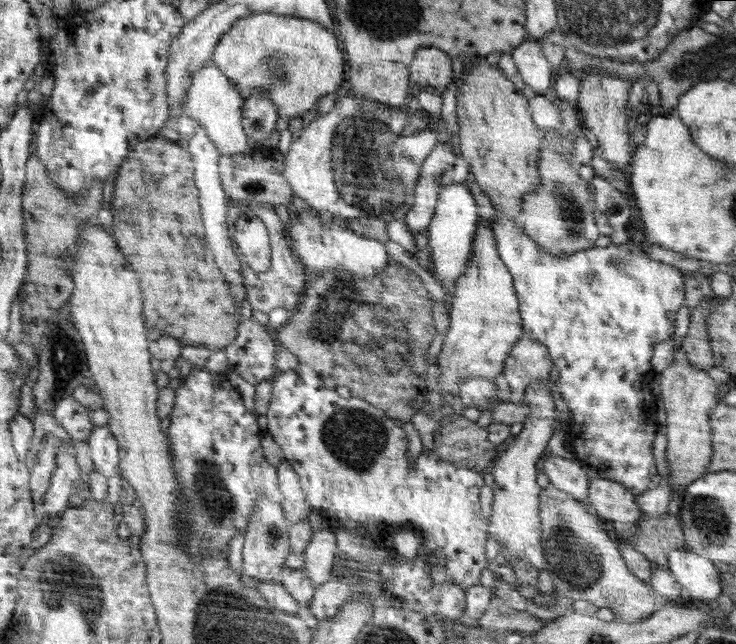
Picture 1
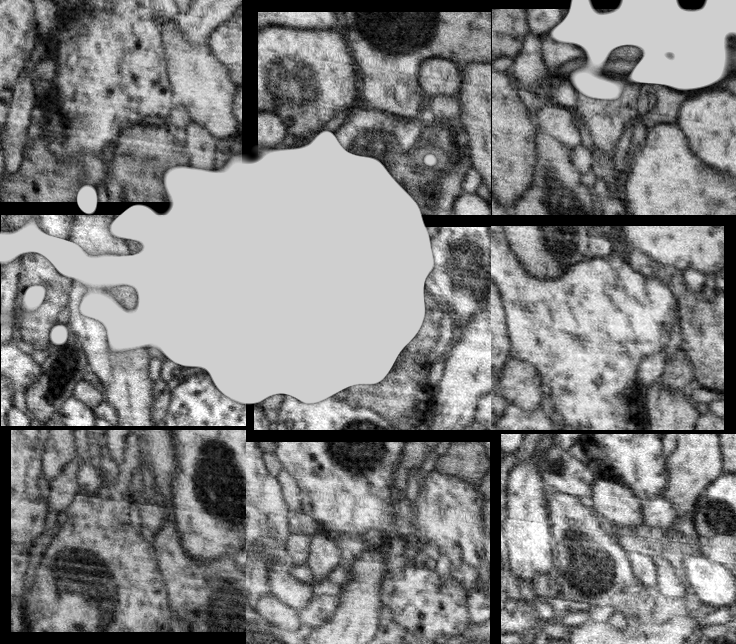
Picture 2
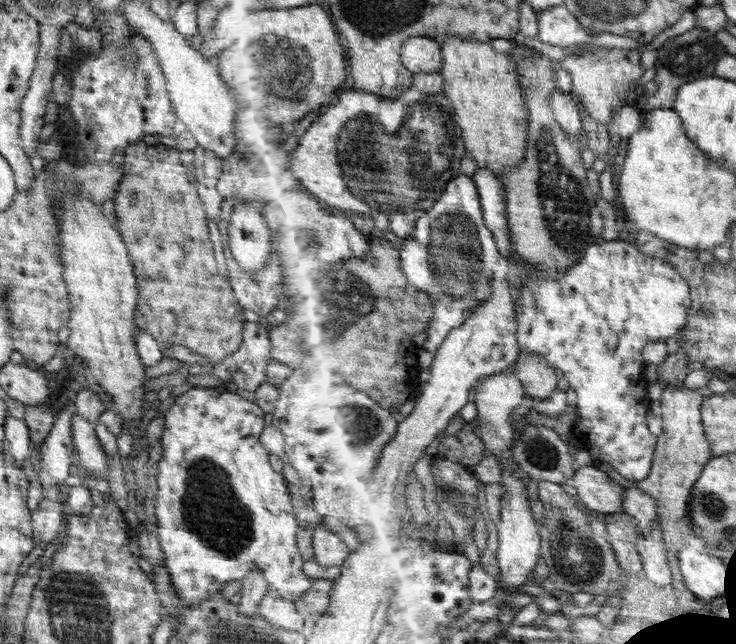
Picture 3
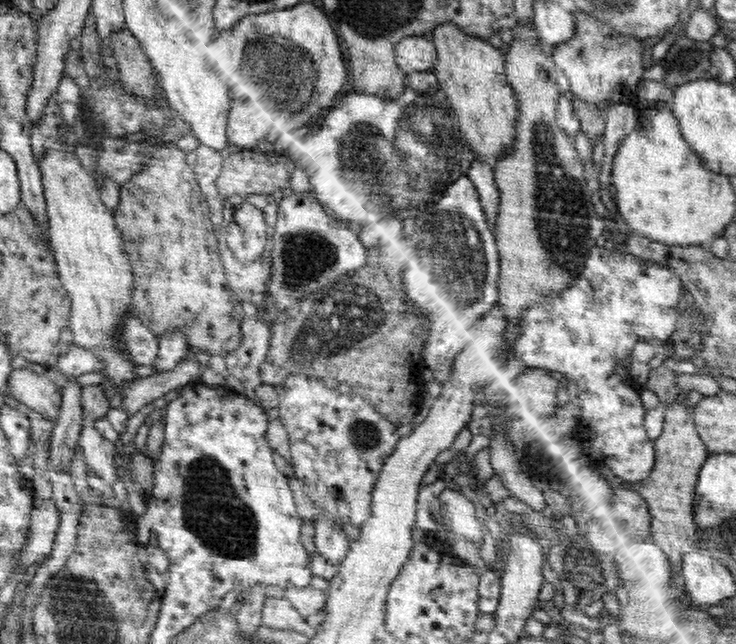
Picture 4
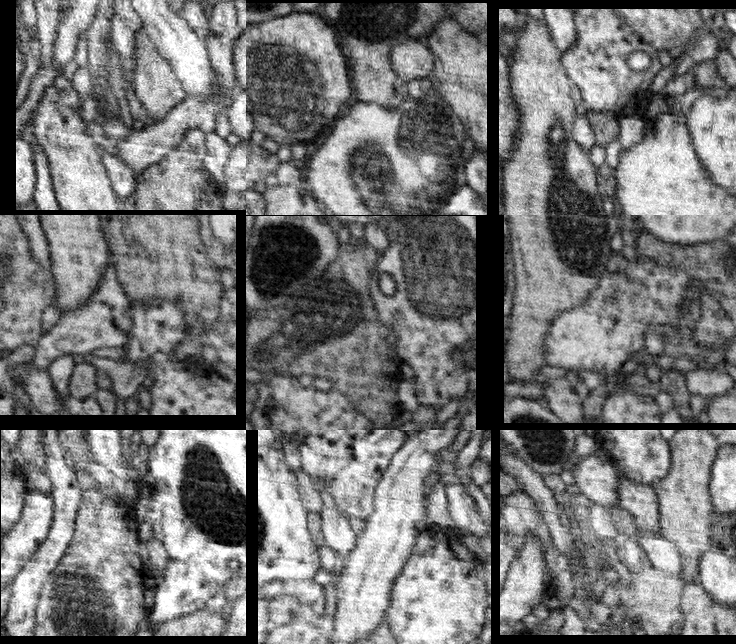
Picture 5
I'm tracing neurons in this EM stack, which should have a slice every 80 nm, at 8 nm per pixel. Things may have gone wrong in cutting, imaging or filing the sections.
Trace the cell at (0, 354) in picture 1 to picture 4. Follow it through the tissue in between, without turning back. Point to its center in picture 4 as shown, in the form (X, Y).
(40, 394)

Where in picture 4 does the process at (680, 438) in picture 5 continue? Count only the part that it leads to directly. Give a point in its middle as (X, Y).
(680, 454)

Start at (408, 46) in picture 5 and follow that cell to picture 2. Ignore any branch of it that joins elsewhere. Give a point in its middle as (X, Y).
(440, 77)

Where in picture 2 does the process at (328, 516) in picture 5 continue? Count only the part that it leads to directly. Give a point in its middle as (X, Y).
(325, 554)

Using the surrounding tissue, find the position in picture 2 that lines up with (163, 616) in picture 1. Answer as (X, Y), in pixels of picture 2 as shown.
(174, 603)

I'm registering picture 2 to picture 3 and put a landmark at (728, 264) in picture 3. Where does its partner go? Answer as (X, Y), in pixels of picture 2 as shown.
(717, 282)

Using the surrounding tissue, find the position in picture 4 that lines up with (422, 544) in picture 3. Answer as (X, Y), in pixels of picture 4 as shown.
(429, 557)

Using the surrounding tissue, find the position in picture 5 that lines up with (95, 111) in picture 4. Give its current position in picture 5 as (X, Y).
(106, 100)

